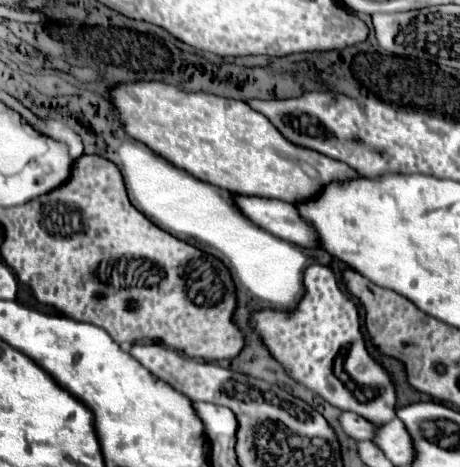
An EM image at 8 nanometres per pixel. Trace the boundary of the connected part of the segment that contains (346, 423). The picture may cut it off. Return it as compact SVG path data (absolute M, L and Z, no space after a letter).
M342 412L340 414L340 426L342 426L342 430L344 430L344 434L348 436L348 438L352 438L352 440L370 440L372 438L372 432L374 432L374 424L372 422L368 422L368 420L364 420L362 416L356 416L356 414L352 414L352 412Z

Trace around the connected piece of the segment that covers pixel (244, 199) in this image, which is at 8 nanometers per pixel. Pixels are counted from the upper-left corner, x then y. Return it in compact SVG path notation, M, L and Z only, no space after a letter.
M234 196L234 202L244 212L244 216L274 236L306 248L318 246L314 228L298 214L292 204L284 204L282 200L262 200L256 196Z

